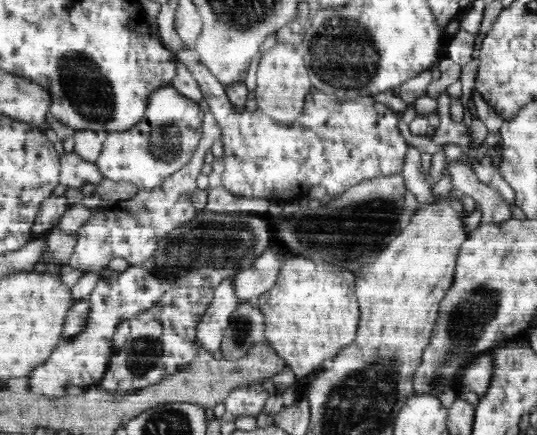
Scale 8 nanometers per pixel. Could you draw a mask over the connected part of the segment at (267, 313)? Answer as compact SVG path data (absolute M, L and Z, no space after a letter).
M292 254L283 260L276 283L257 299L260 310L264 314L266 341L274 348L278 356L286 360L287 368L292 369L295 374L295 382L281 392L284 407L290 407L304 397L303 378L306 375L326 370L327 367L322 367L324 363L330 363L326 359L336 357L342 347L350 345L356 339L356 327L360 322L360 313L358 313L360 306L354 293L354 281L356 281L354 275L351 271L342 269L341 265L336 267L318 264L299 254Z

